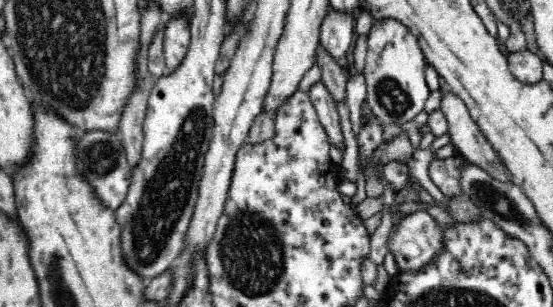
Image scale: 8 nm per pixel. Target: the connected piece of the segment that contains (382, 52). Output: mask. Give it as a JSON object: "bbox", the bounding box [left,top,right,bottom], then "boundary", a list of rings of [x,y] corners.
{"bbox":[364,21,431,125],"boundary":[[[398,21],[375,24],[369,32],[364,76],[367,104],[386,125],[414,120],[424,110],[431,88],[425,79],[425,58],[416,37]]]}

